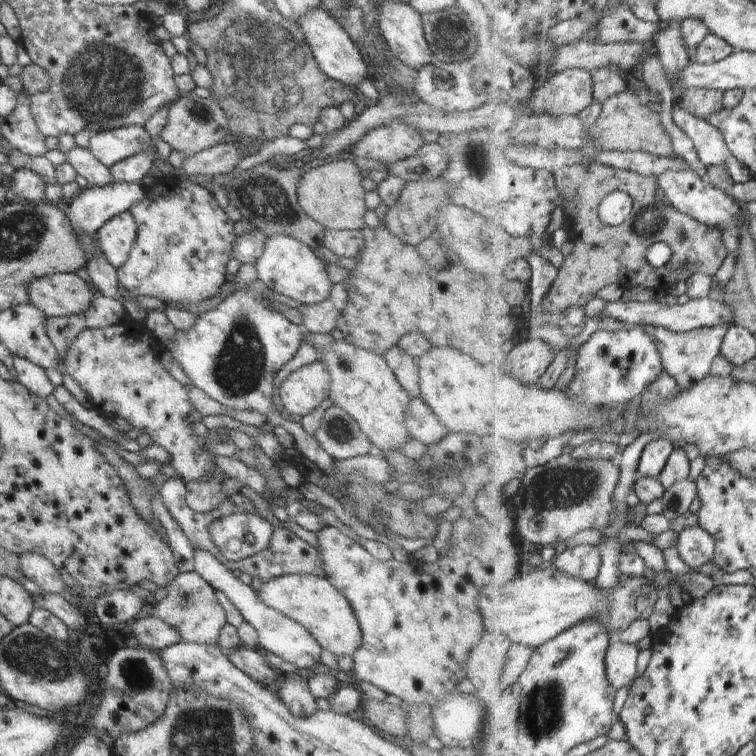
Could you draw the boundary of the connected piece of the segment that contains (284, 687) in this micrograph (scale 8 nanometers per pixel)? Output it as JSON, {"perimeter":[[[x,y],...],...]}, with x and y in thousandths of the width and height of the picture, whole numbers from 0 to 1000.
{"perimeter":[[[374,893],[373,905],[365,919],[381,934],[389,947],[407,947],[422,939],[407,903],[396,893]]]}

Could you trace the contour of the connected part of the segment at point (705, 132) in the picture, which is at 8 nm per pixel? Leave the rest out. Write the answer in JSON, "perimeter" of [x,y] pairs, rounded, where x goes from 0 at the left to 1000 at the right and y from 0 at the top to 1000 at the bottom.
{"perimeter":[[[899,135],[894,138],[894,143],[892,143],[892,160],[914,181],[914,185],[918,185],[923,205],[929,209],[929,214],[931,214],[934,220],[959,218],[959,224],[972,242],[985,242],[996,235],[993,225],[984,218],[984,216],[979,216],[966,200],[958,175],[955,175],[952,169],[947,169],[942,161],[926,159],[926,156],[913,151],[910,146],[905,146],[905,143],[899,140]]]}

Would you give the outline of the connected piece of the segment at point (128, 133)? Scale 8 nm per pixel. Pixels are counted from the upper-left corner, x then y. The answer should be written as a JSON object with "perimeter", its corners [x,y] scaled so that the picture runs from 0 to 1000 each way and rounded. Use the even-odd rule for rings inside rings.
{"perimeter":[[[167,167],[153,172],[138,172],[120,179],[116,201],[136,220],[146,224],[169,206],[185,201],[201,201],[201,188],[190,168]]]}

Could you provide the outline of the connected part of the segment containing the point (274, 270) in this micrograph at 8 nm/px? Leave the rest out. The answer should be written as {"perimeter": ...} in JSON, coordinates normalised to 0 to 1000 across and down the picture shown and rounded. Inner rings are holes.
{"perimeter":[[[370,310],[370,312],[354,313],[349,323],[349,333],[344,336],[344,343],[336,347],[336,352],[341,370],[349,378],[376,393],[394,398],[398,403],[421,402],[437,392],[440,374],[431,361],[427,335],[413,332],[384,312]]]}

